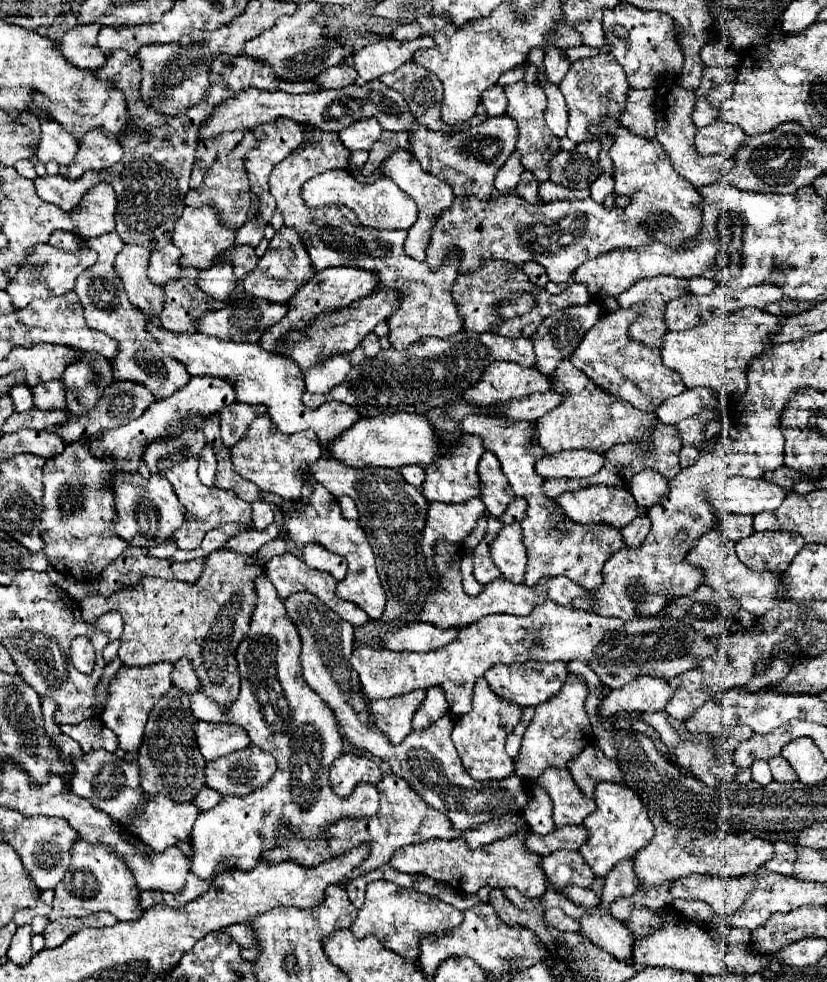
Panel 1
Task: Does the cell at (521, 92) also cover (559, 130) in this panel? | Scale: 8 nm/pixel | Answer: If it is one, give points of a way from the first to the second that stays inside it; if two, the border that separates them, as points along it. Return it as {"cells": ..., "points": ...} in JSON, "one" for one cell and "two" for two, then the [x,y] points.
{"cells":"two","points":[[539,82],[543,90],[545,90],[548,100],[548,106],[544,115],[545,122],[551,129],[551,132],[560,139]]}

